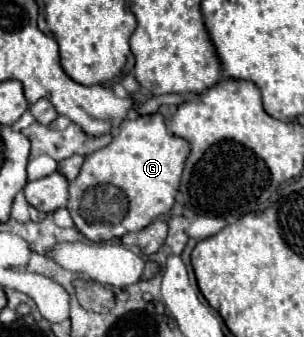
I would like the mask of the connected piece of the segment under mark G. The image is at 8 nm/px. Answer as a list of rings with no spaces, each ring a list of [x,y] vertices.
[[[160,113],[142,115],[138,119],[124,119],[118,137],[114,137],[112,143],[106,145],[104,149],[88,155],[84,159],[84,167],[80,169],[80,175],[70,183],[68,211],[74,219],[76,229],[84,233],[90,241],[108,241],[122,237],[130,231],[140,231],[156,217],[166,215],[174,205],[180,185],[180,175],[182,175],[180,171],[184,169],[188,149],[190,145],[184,139],[178,139],[176,135],[170,135],[166,131]]]

